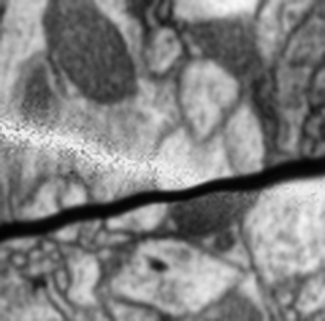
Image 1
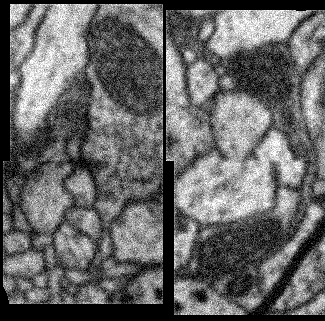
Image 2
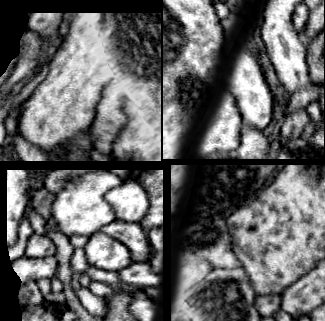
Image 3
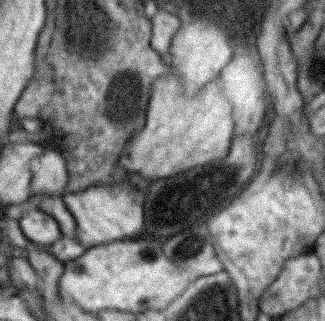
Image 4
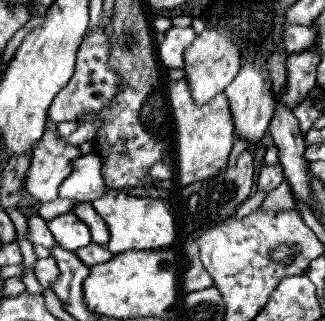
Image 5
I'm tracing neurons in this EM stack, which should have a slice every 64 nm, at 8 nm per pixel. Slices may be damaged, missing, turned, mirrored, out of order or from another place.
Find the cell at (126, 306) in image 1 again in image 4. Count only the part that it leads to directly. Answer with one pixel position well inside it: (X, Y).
(111, 320)

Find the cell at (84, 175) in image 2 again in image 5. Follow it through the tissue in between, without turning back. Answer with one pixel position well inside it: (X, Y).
(86, 184)

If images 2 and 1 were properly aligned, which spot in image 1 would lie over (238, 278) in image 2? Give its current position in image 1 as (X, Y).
(221, 235)

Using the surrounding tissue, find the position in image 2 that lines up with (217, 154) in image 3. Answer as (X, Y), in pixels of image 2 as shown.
(259, 211)

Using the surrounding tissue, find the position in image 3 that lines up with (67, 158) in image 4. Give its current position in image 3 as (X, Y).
(153, 191)

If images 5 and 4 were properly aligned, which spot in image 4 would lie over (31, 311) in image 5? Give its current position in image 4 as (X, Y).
(7, 311)

